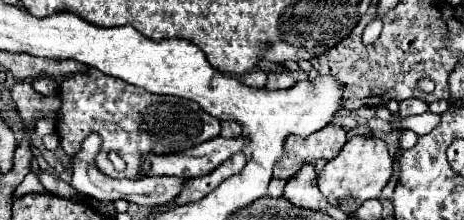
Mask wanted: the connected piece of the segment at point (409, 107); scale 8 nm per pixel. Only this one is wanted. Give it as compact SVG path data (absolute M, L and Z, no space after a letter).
M409 98L409 100L399 104L401 116L415 116L415 114L423 114L423 112L427 112L427 104L419 98Z

